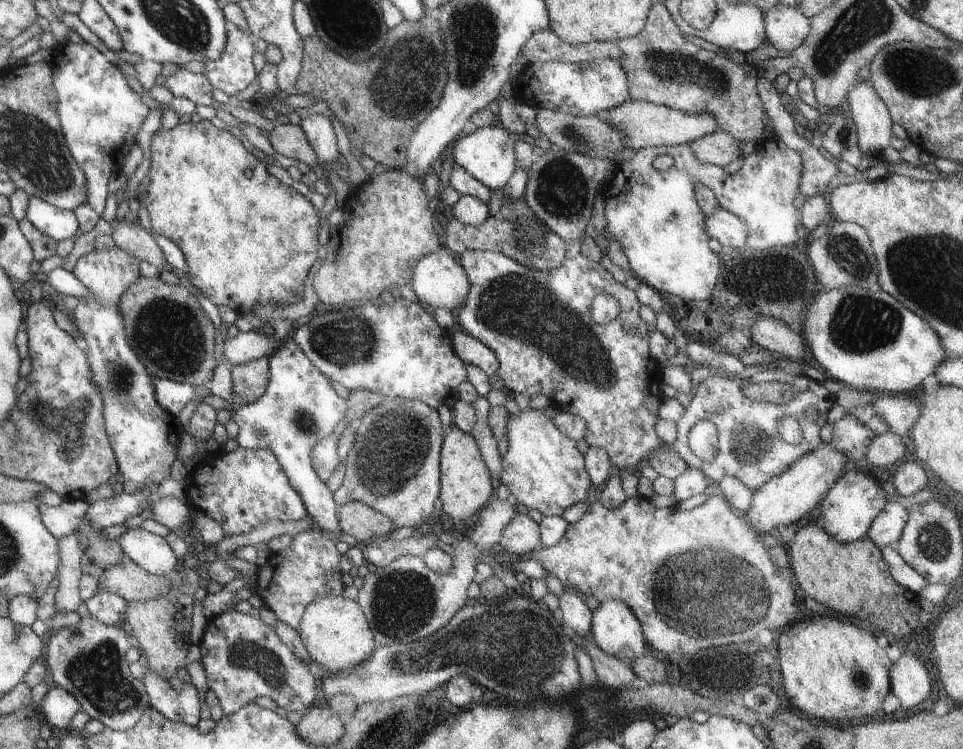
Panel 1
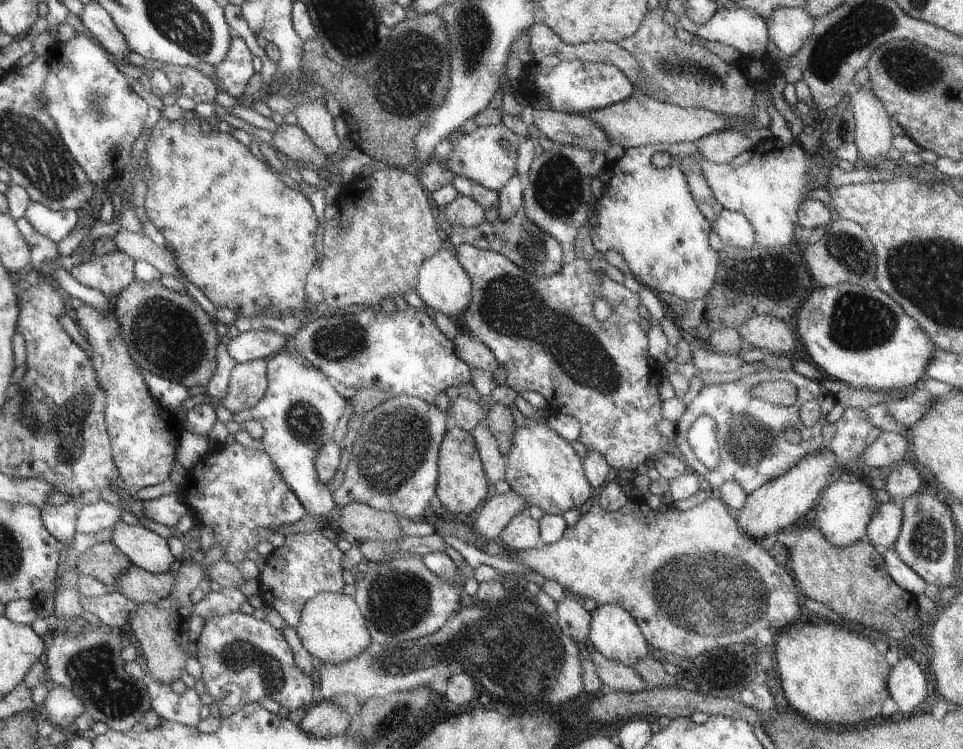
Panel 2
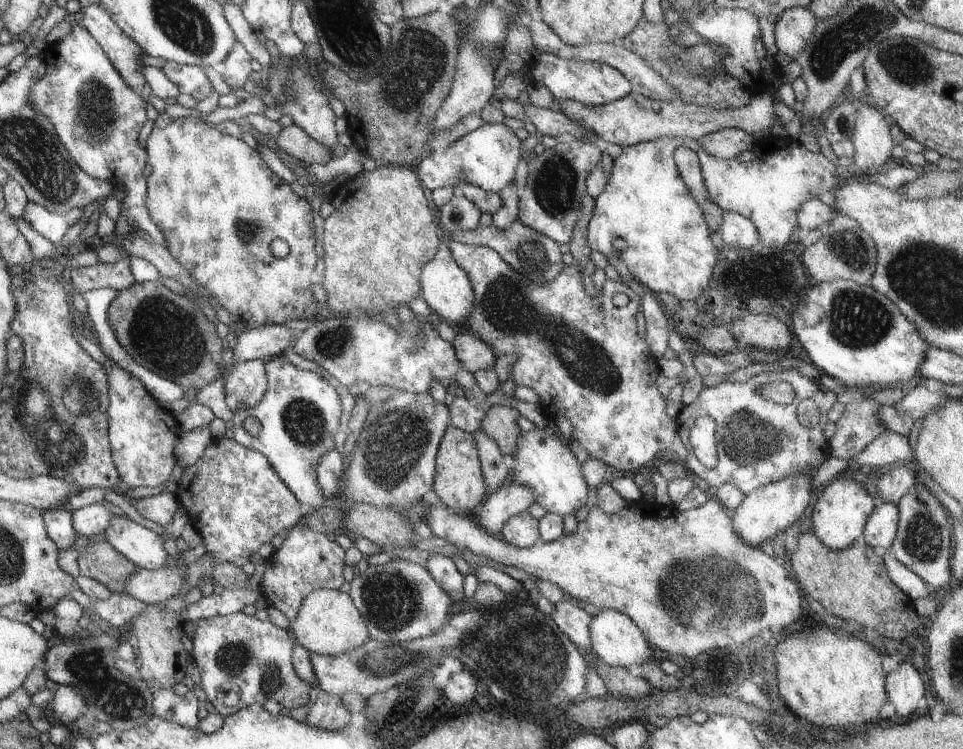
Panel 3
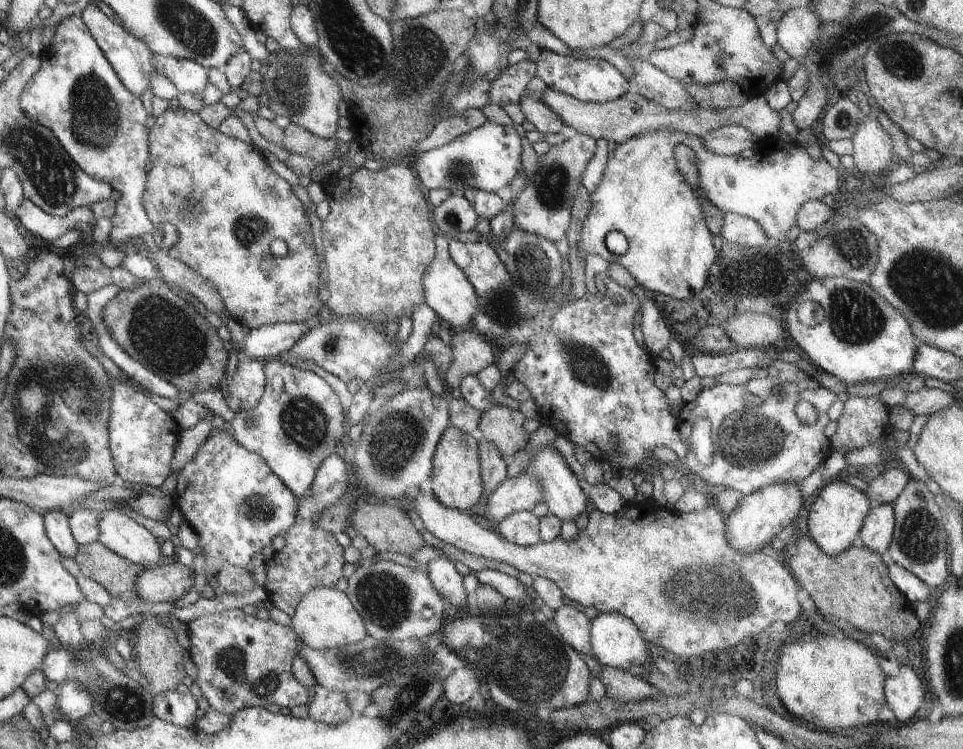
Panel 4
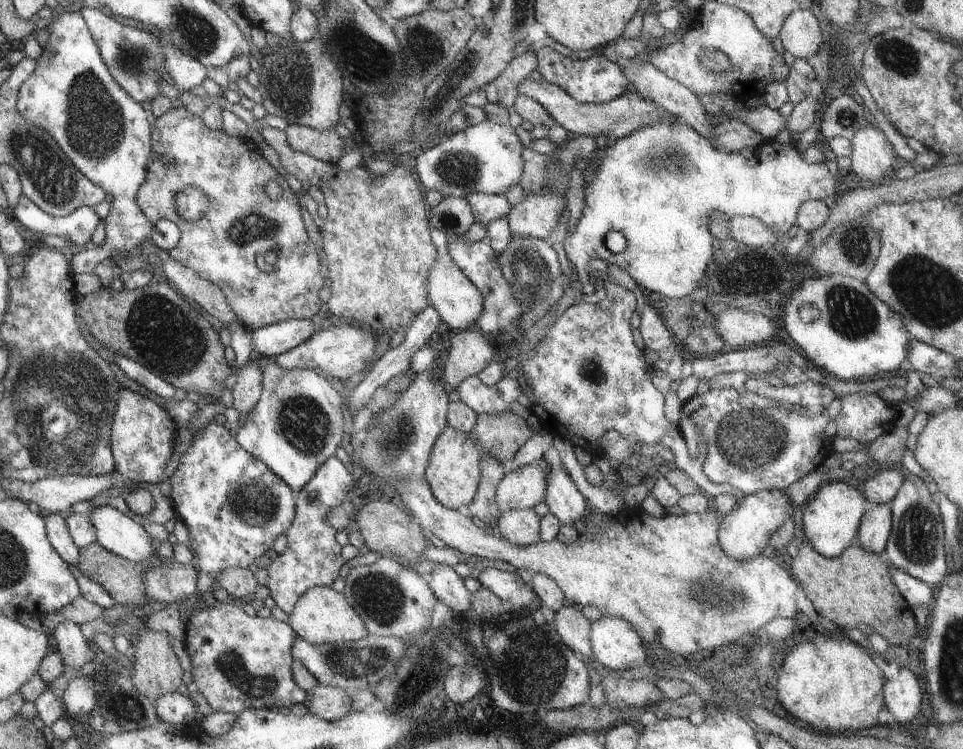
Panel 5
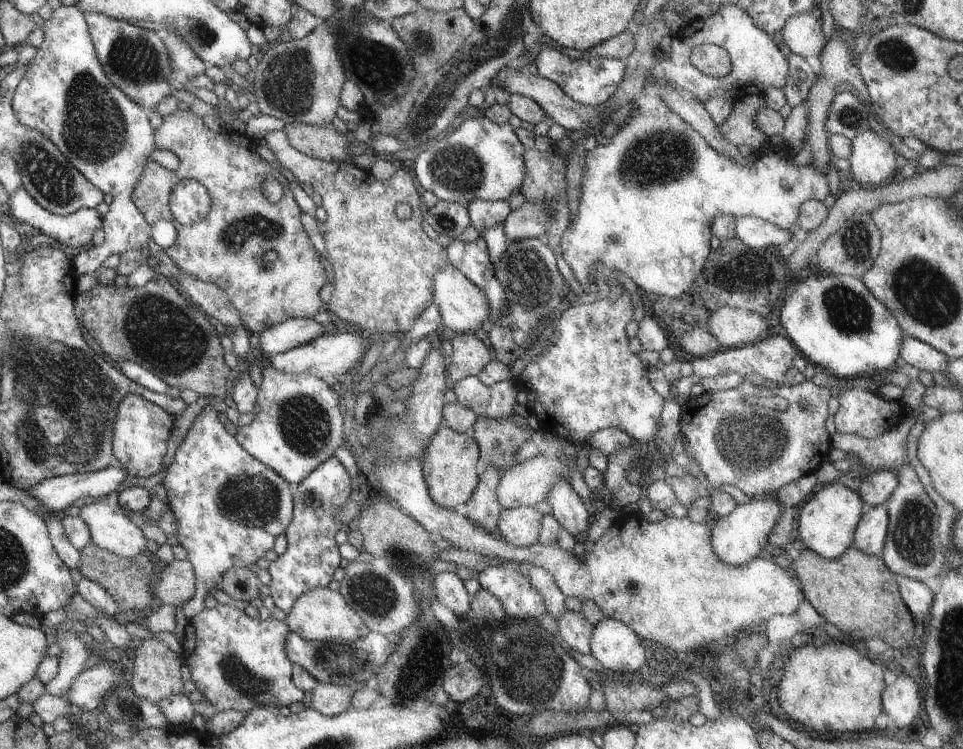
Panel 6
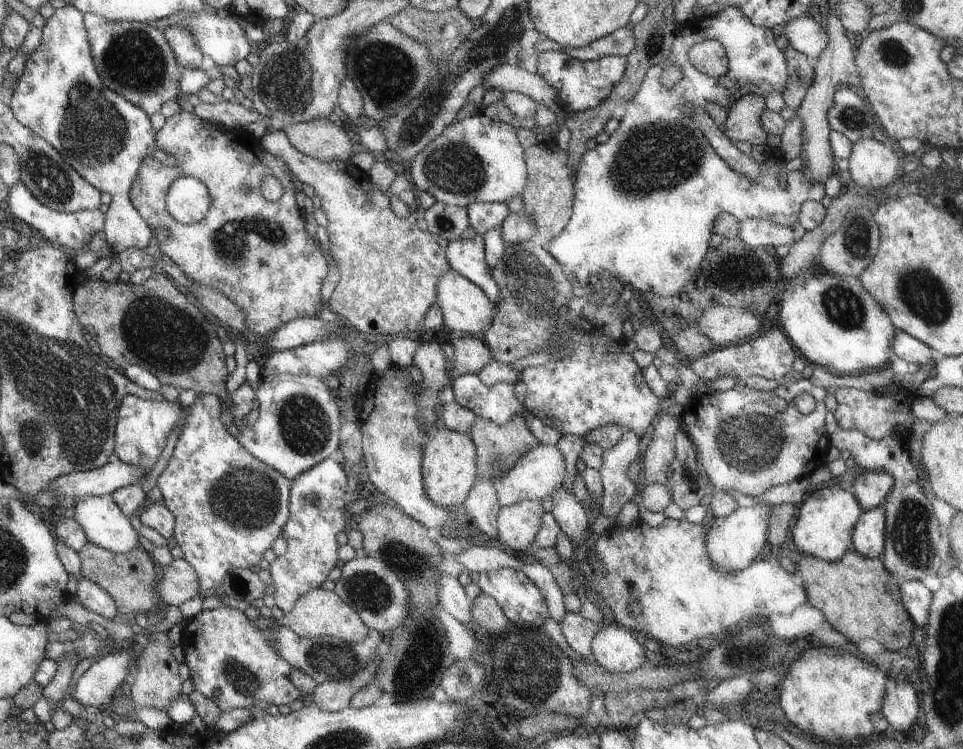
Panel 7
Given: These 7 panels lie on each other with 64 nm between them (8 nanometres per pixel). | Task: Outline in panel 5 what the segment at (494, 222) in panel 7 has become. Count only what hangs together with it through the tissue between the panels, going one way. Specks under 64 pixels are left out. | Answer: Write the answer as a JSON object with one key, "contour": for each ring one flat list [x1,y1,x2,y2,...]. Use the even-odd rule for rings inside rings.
{"contour":[[473,192,473,194,463,194,463,198,467,200,475,222,479,222,481,226,489,226,493,220,507,216,511,210,511,204,507,204,505,196,487,196]]}

